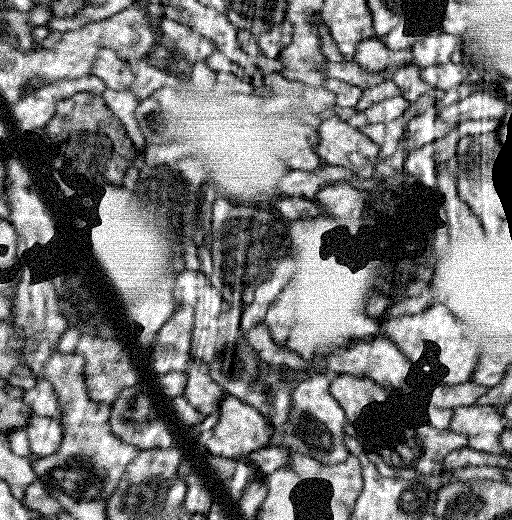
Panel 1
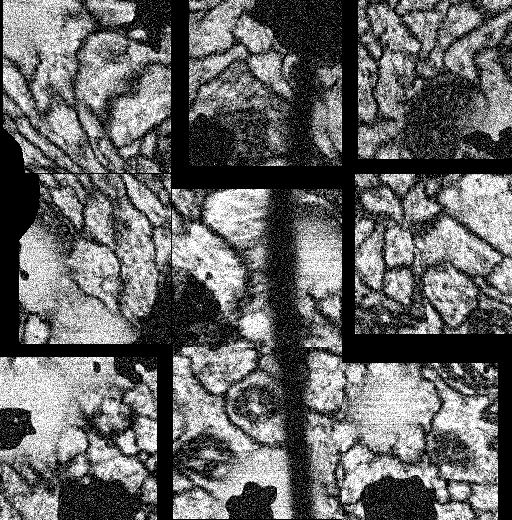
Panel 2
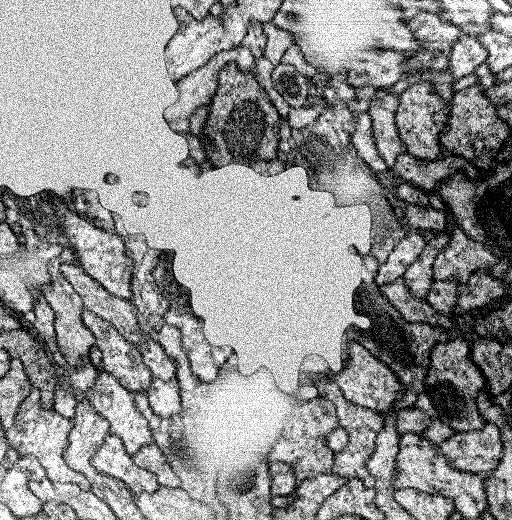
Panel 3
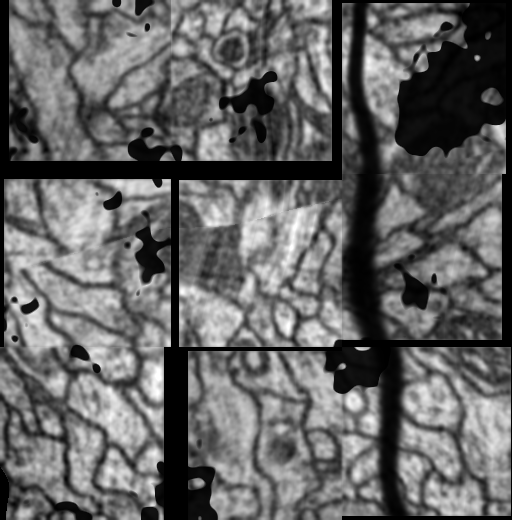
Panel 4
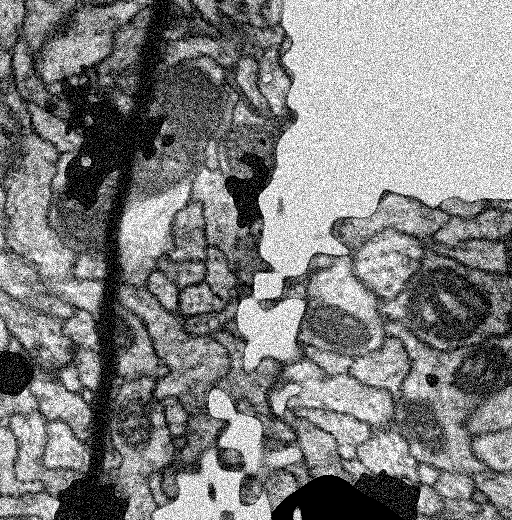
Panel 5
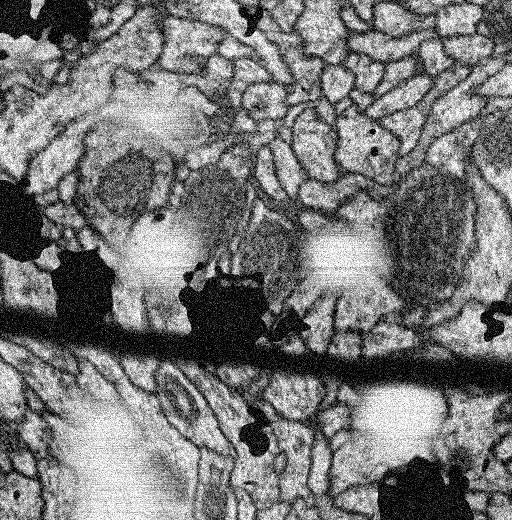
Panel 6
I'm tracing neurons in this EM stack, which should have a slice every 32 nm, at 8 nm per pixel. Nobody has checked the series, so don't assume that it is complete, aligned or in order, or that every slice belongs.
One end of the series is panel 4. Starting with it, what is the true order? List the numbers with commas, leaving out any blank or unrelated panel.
4, 3, 6, 1, 2, 5

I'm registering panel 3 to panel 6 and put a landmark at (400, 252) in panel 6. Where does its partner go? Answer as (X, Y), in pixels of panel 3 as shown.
(489, 223)

